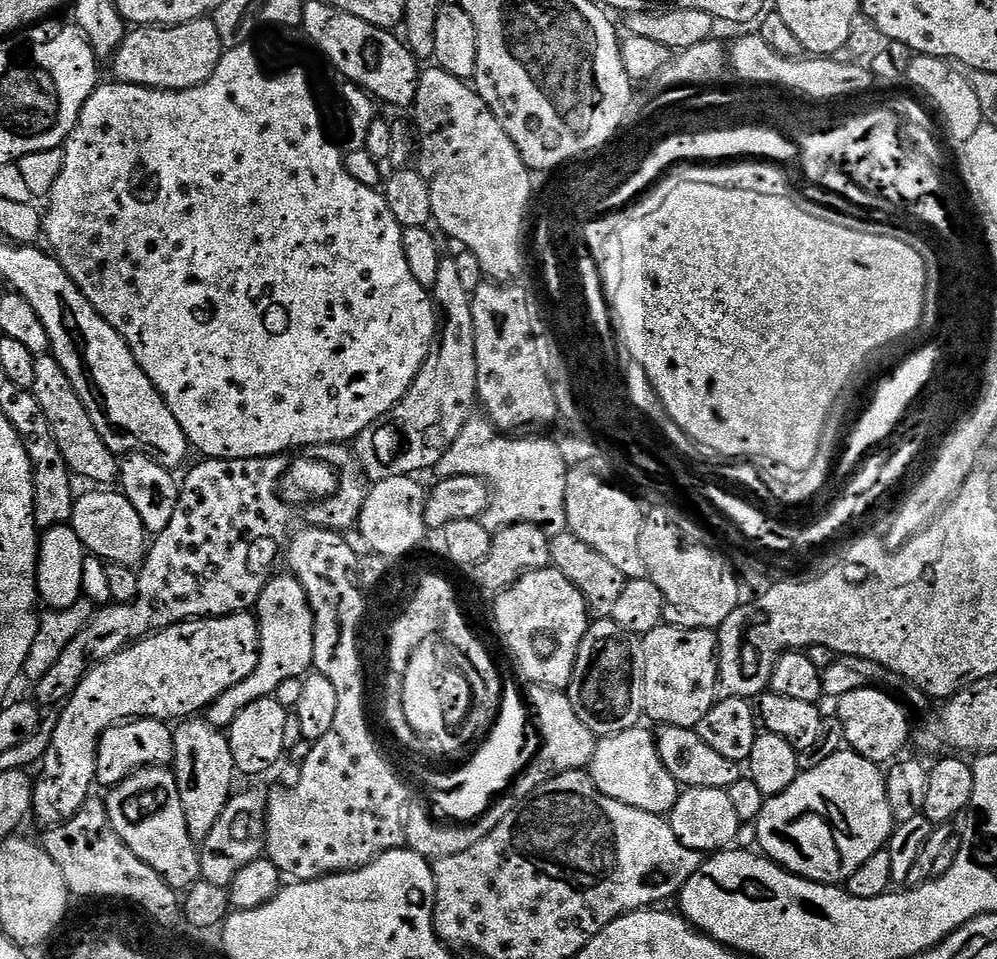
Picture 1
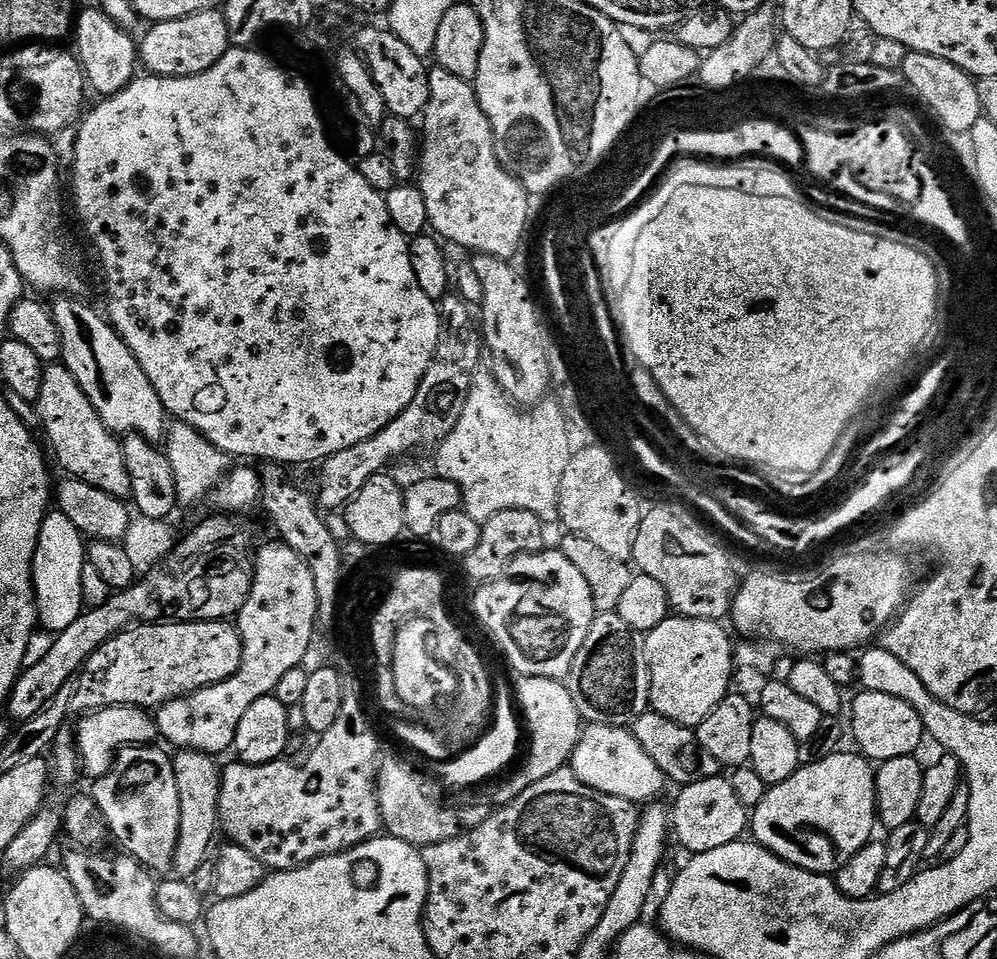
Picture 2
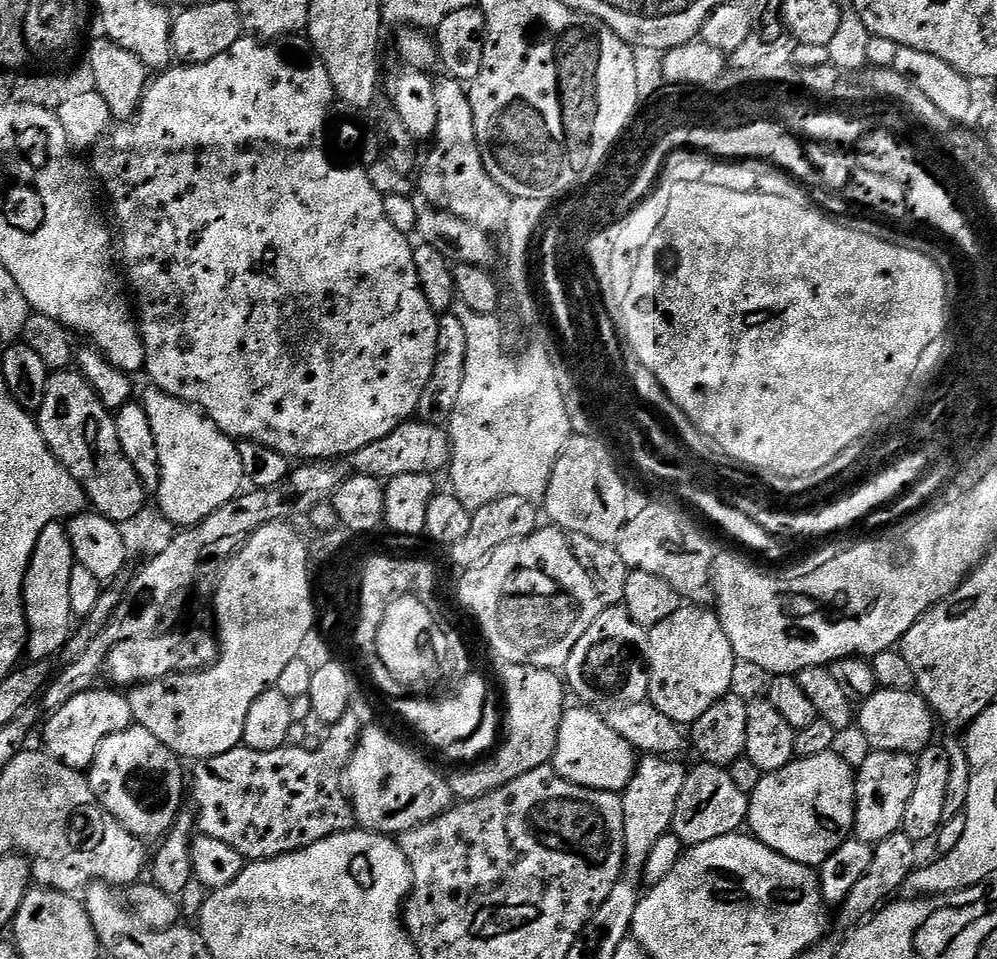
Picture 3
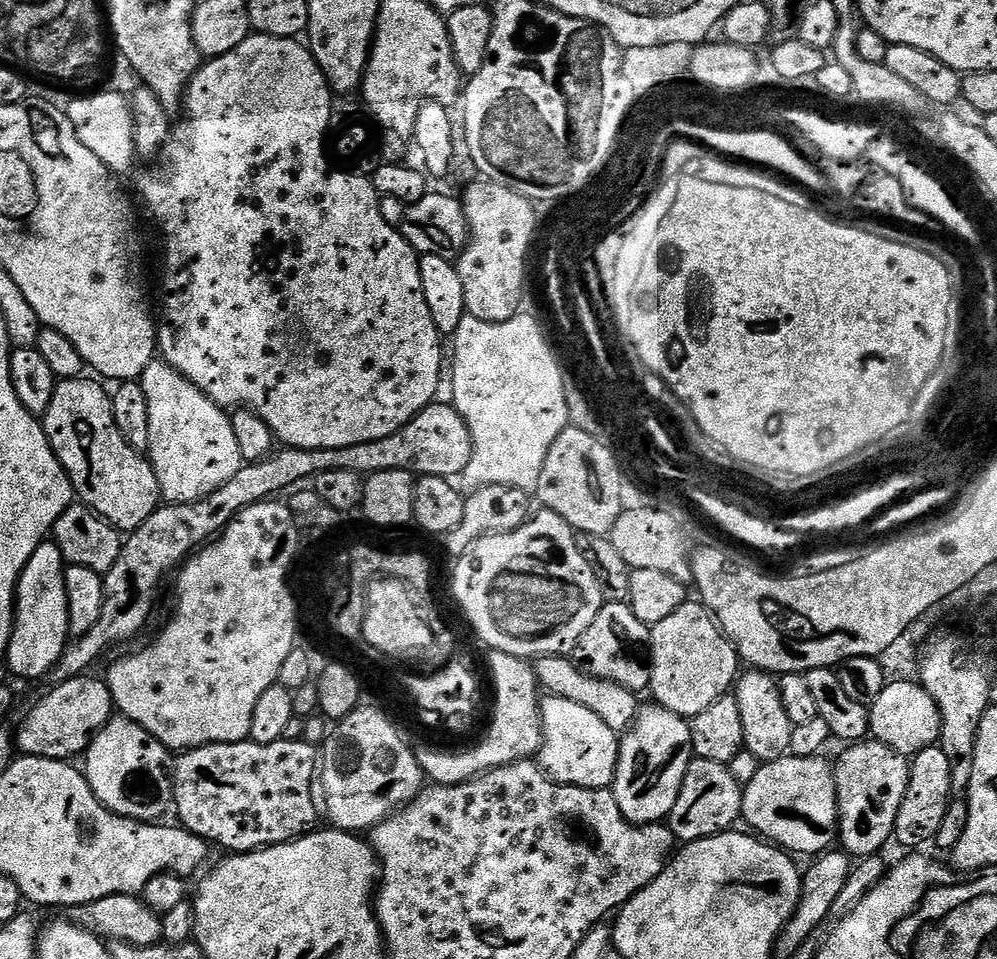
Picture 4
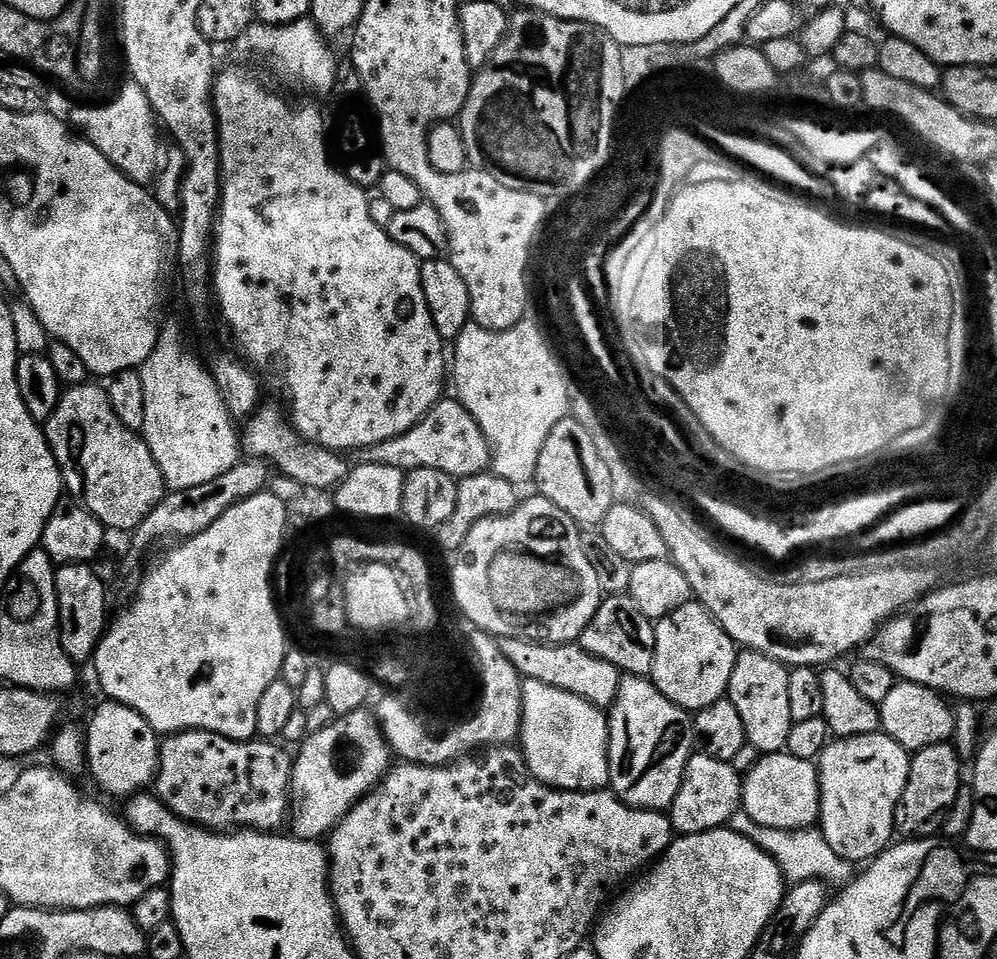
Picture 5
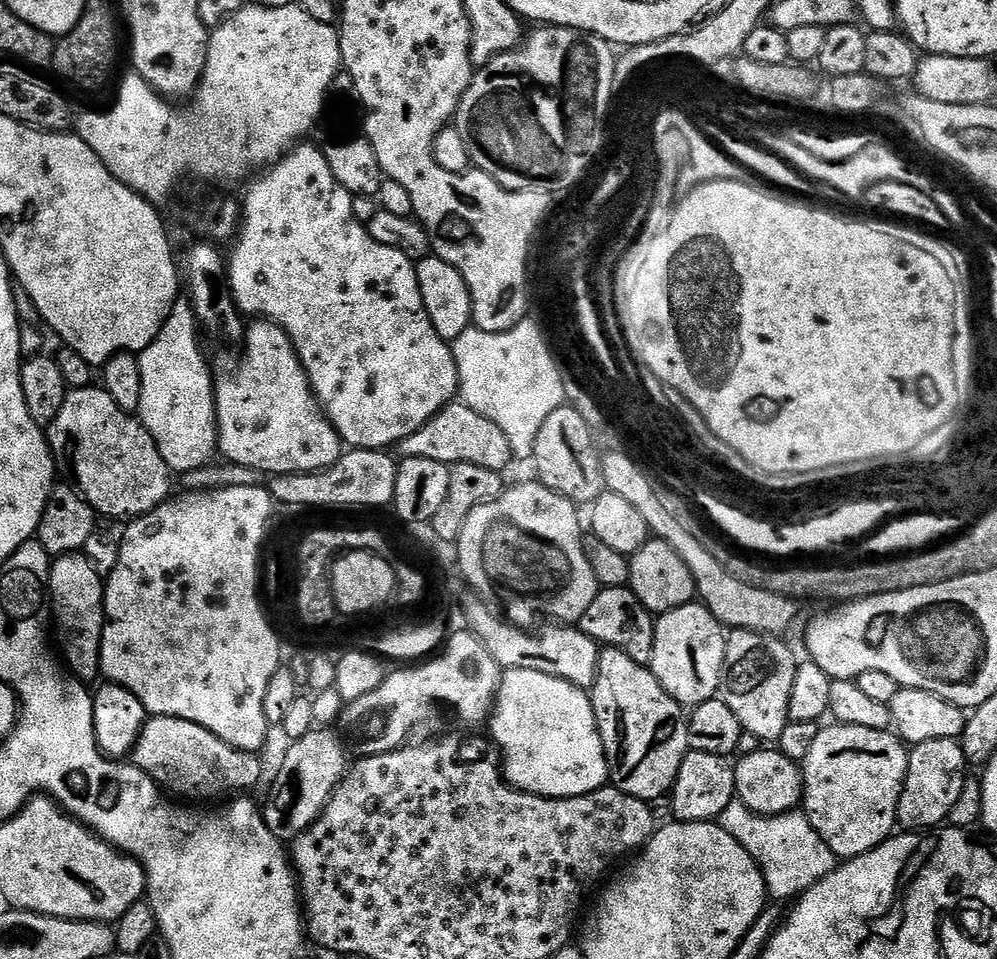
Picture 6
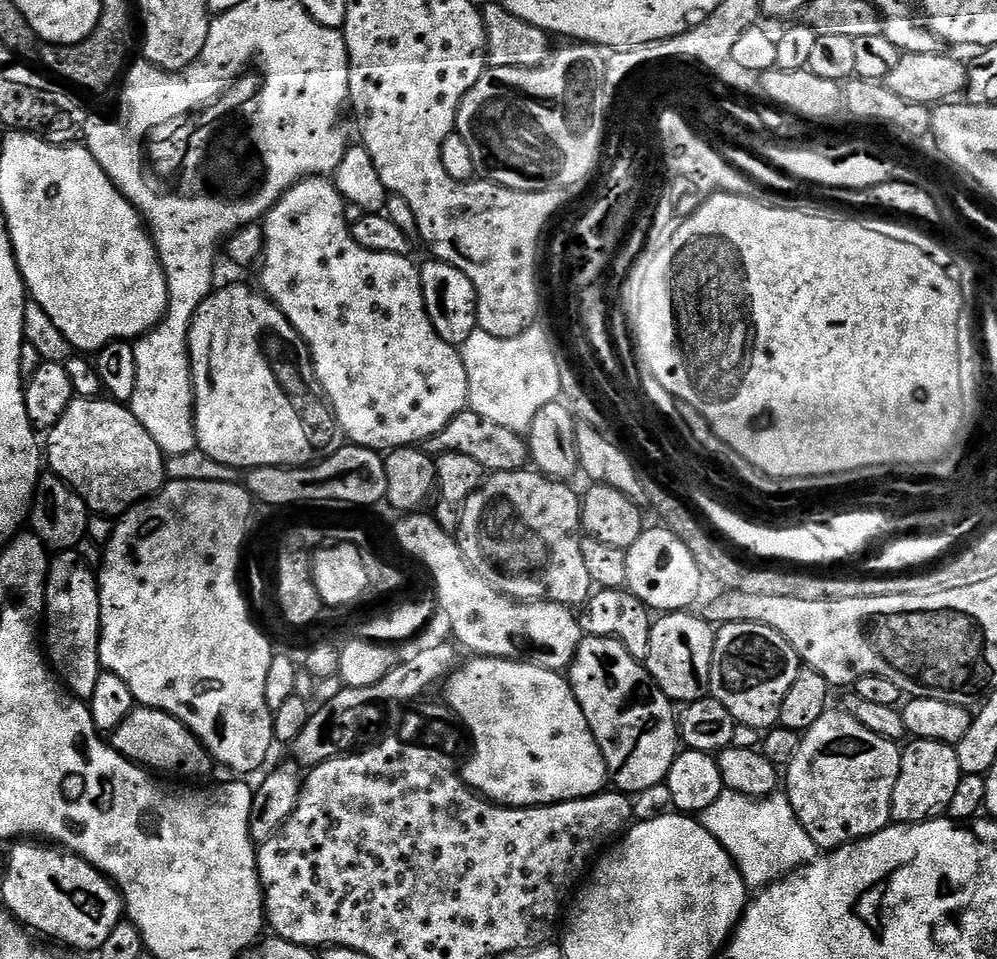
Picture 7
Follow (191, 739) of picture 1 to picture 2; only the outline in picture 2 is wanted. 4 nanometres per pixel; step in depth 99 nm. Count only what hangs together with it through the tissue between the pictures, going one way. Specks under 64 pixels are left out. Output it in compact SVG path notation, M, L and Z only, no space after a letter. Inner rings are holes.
M185 748L175 753L172 765L174 778L178 782L178 846L174 848L171 871L180 878L192 878L203 864L209 863L212 843L218 836L220 811L218 798L220 797L221 765L217 757L206 752L196 752L193 748Z

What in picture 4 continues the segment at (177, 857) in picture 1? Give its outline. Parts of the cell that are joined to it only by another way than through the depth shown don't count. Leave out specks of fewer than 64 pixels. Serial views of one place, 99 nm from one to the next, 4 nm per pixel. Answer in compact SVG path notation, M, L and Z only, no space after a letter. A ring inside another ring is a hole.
M127 718L109 720L88 745L83 760L82 771L88 777L88 785L110 811L132 820L160 822L173 807L170 749L138 722Z

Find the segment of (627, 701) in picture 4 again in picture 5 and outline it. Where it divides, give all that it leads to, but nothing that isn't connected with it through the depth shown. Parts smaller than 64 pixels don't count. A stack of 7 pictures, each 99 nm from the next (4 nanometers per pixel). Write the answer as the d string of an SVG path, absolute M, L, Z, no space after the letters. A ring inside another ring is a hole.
M504 638L499 641L499 646L502 654L513 663L524 680L546 682L546 686L566 690L566 694L574 694L601 710L612 707L622 679L620 669L602 658L591 656L585 648L580 647L579 643L549 646L530 640Z

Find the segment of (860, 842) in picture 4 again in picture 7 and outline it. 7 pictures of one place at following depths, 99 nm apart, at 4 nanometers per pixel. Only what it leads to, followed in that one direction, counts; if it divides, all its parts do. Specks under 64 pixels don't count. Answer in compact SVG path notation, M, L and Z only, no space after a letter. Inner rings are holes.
M843 710L824 712L822 718L801 735L798 750L786 765L786 795L798 814L798 822L802 822L806 834L814 838L817 849L831 850L852 844L855 840L878 834L893 823L892 795L900 773L901 751L897 741L882 738L874 734L874 730L866 730L862 722Z

